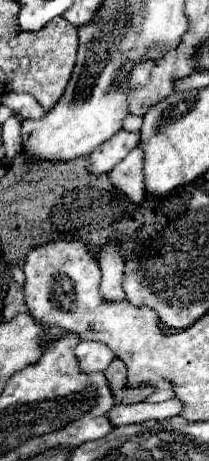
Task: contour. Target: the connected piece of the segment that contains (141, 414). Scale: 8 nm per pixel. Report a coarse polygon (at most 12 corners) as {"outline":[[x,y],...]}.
{"outline":[[180,399],[116,405],[112,425],[132,425],[180,415]]}

